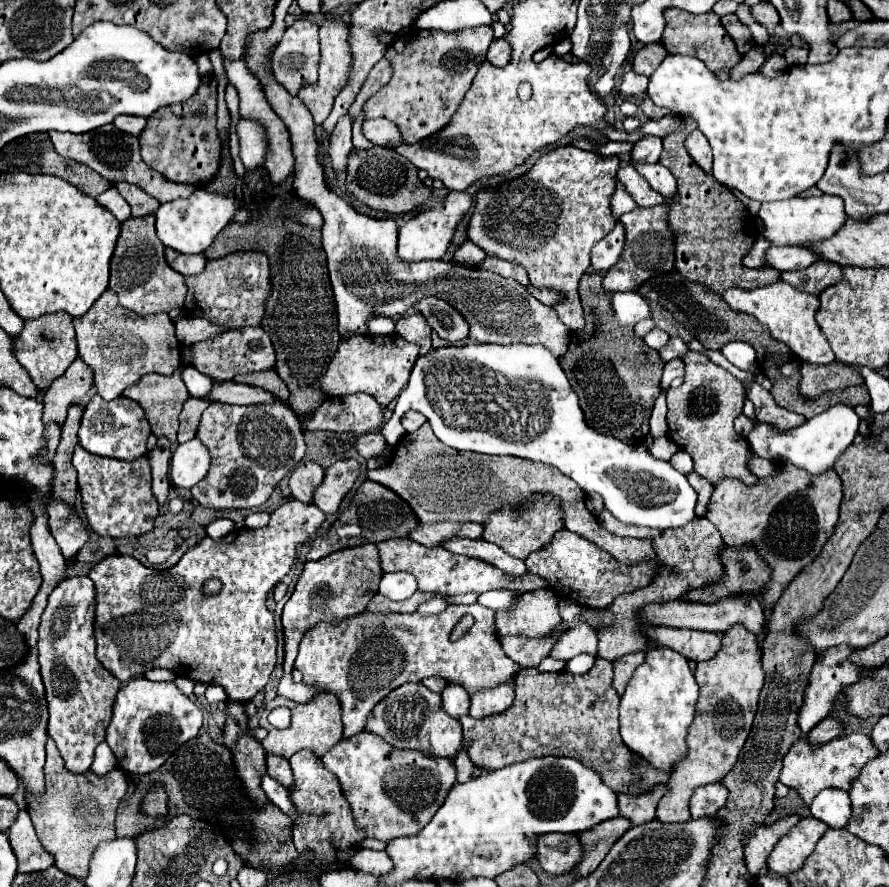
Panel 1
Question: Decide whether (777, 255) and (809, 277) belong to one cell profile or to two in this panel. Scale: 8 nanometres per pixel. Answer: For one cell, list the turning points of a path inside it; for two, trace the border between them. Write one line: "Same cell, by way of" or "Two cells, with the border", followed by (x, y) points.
Two cells, with the border (781, 273), (787, 271), (803, 270), (804, 268), (810, 267), (812, 264), (817, 263), (819, 259)

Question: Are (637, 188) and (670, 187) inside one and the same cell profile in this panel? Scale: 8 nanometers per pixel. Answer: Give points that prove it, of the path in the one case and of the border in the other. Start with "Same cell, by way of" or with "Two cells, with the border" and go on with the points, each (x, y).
Two cells, with the border (633, 163), (636, 172), (643, 176), (643, 179), (646, 179), (657, 193), (660, 192), (662, 196), (665, 196), (665, 199)

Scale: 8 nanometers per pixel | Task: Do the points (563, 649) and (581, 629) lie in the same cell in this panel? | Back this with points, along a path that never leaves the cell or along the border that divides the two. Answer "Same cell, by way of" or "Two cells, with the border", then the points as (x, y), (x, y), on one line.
Same cell, by way of (574, 637)

